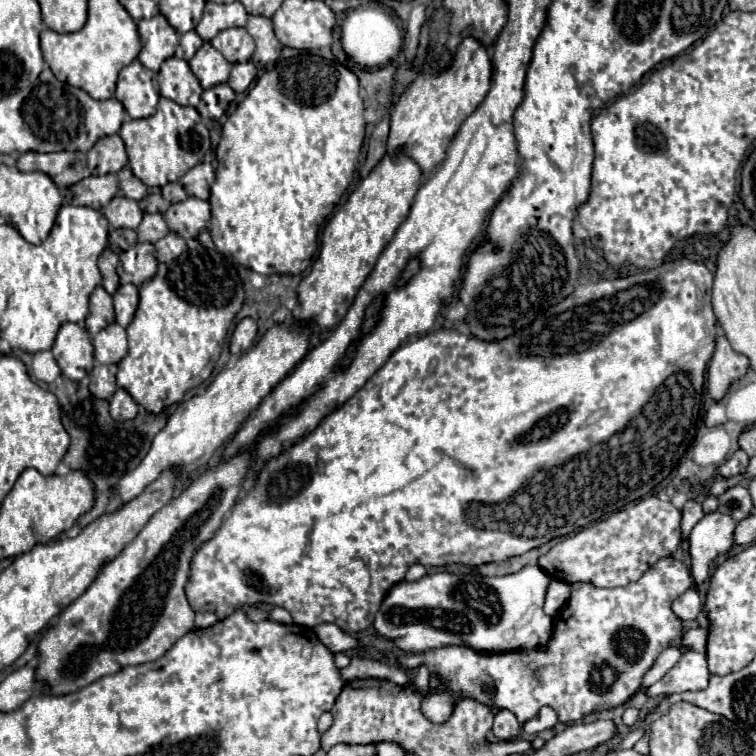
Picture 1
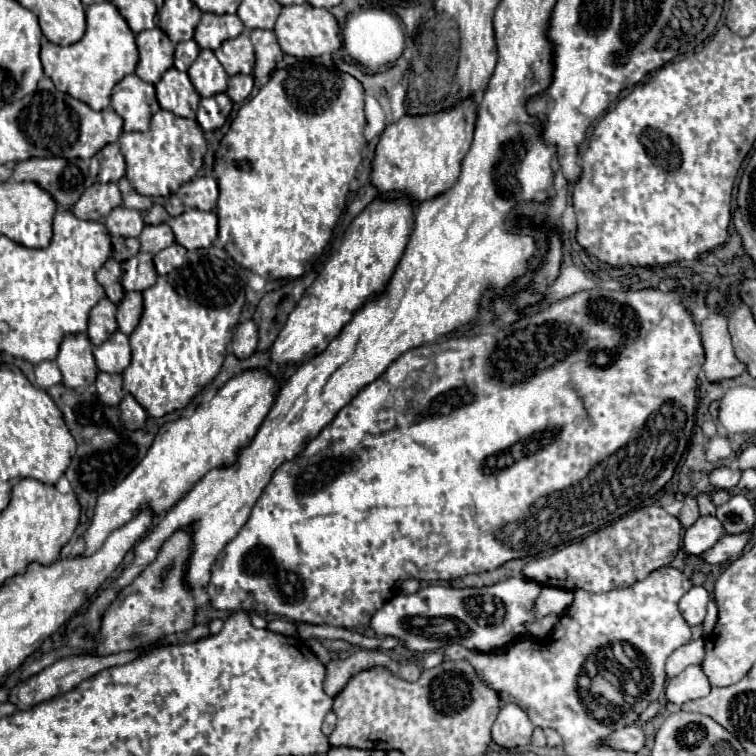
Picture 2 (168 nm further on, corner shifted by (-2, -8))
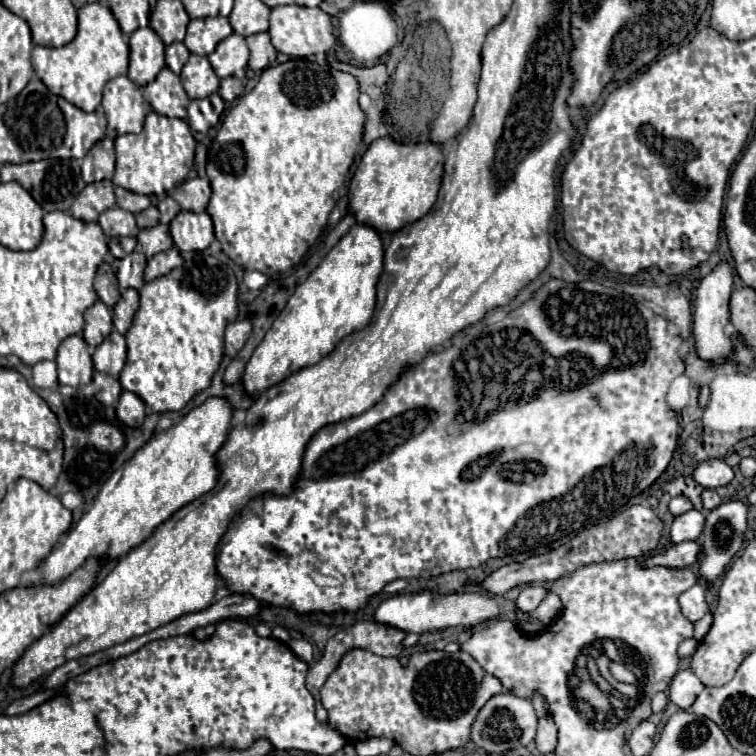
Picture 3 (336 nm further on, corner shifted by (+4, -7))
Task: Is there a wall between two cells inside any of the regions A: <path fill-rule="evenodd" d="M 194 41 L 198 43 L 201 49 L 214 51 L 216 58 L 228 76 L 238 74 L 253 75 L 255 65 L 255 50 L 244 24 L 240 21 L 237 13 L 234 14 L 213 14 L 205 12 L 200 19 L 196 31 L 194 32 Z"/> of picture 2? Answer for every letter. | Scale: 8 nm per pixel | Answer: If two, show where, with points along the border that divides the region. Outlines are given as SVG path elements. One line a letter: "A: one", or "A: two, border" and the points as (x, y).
A: two, border (245, 30), (234, 37), (226, 39), (214, 51)

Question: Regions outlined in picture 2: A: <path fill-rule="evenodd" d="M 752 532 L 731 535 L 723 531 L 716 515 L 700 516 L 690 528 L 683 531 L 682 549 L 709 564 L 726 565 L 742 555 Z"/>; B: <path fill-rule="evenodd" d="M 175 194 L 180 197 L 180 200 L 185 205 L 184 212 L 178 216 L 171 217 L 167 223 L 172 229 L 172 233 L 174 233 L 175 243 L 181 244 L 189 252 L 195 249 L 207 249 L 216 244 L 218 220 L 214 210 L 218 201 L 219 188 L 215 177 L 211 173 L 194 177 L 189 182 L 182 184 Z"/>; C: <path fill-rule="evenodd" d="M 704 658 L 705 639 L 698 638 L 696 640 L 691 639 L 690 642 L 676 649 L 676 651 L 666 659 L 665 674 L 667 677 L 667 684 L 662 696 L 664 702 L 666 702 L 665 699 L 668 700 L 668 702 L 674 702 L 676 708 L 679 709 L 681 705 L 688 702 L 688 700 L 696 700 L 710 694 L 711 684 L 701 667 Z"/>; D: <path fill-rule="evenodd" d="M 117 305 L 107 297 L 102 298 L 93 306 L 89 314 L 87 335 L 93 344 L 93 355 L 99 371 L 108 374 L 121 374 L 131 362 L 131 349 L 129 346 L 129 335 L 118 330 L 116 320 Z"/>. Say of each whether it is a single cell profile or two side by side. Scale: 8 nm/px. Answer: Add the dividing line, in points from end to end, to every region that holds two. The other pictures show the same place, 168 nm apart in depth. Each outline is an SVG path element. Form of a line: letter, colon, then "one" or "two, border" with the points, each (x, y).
A: two, border (725, 533), (713, 545), (700, 557)
B: two, border (185, 207), (199, 209), (213, 211)
C: two, border (700, 665), (687, 665), (674, 677), (667, 679)
D: two, border (117, 330), (107, 339), (93, 347)

